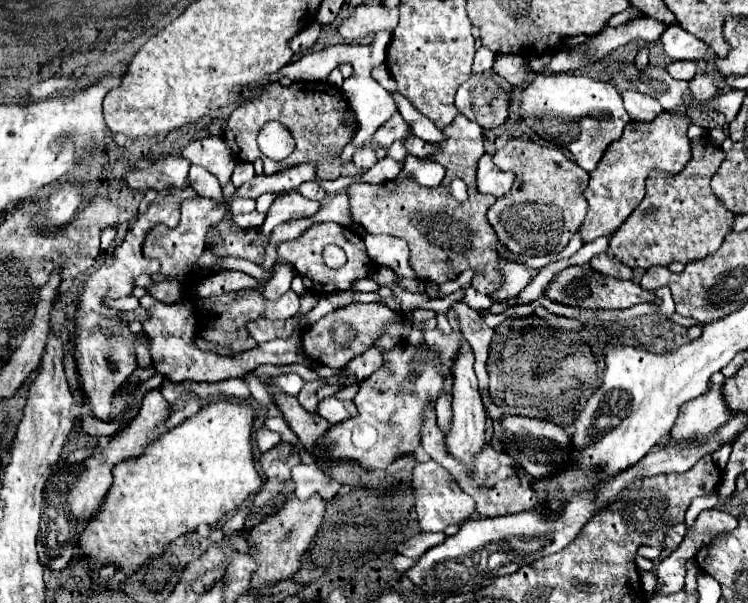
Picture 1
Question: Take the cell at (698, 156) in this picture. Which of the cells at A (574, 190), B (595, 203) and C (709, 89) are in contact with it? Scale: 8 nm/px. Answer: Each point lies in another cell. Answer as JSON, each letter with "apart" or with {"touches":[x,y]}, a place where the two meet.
{"A":"apart","B":{"touches":[646,181]},"C":"apart"}

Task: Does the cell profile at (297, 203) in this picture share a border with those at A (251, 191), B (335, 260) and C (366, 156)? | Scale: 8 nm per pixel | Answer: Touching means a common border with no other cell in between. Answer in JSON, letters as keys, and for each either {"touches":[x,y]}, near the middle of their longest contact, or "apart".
{"A":{"touches":[288,191]},"B":"apart","C":"apart"}

